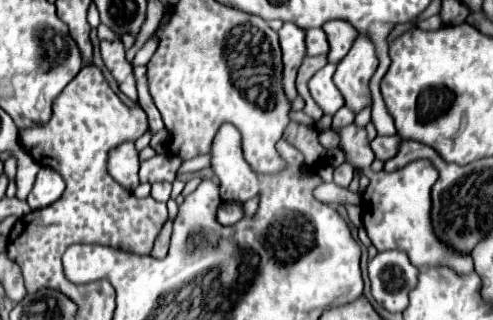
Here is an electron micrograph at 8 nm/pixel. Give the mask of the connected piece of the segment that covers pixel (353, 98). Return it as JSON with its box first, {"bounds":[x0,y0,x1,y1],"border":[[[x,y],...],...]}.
{"bounds":[334,35,378,113],"border":[[[358,35],[350,53],[338,63],[334,73],[334,83],[346,99],[346,105],[354,109],[354,113],[372,105],[370,95],[370,79],[376,73],[378,59],[374,53],[374,45],[364,35]]]}

